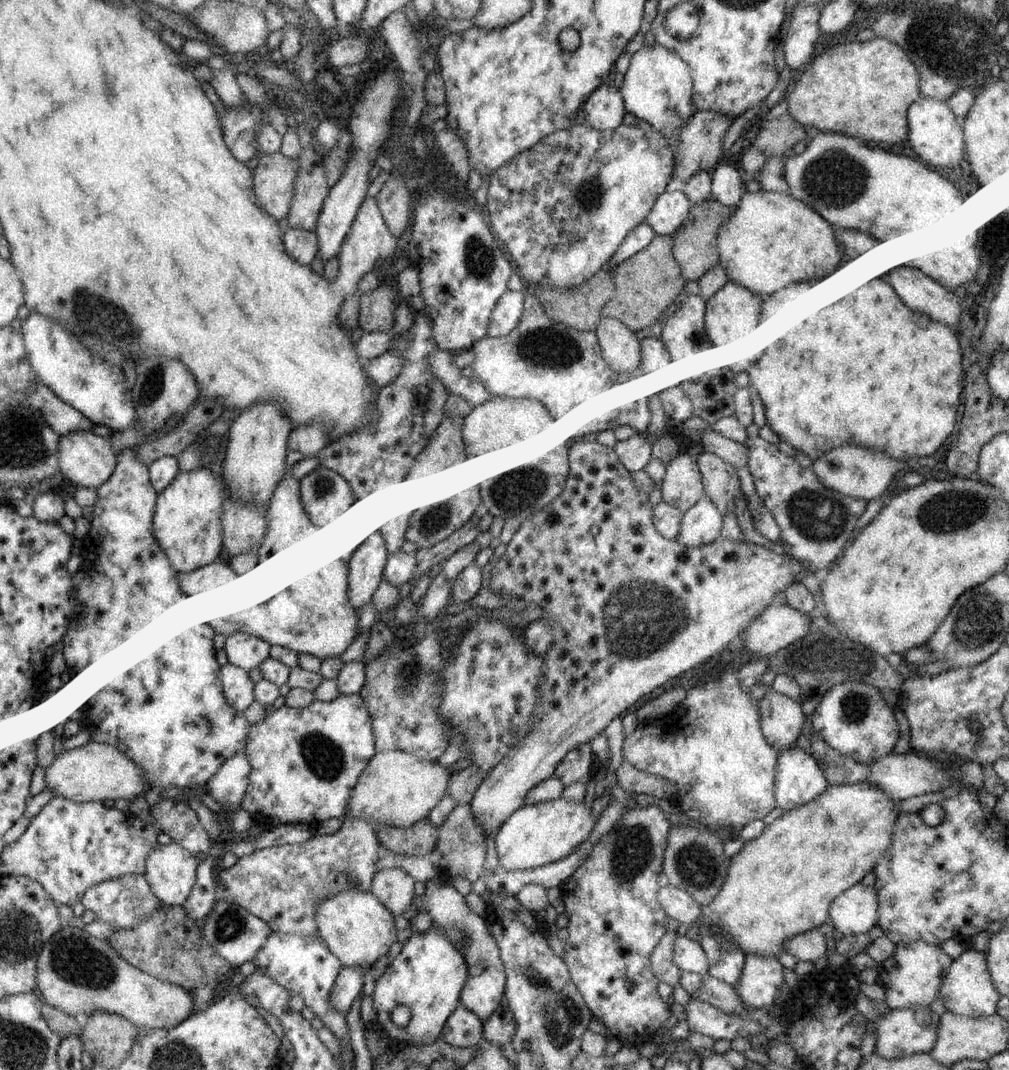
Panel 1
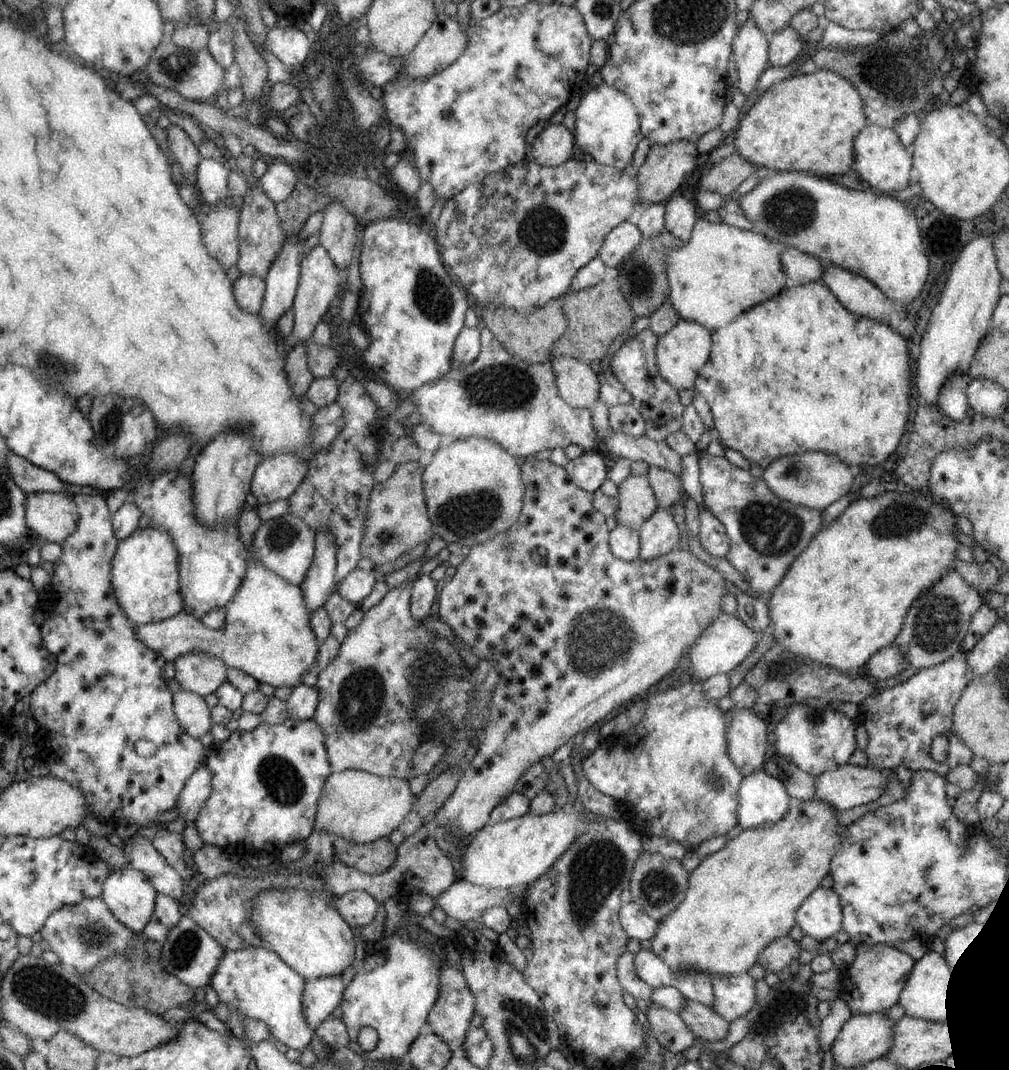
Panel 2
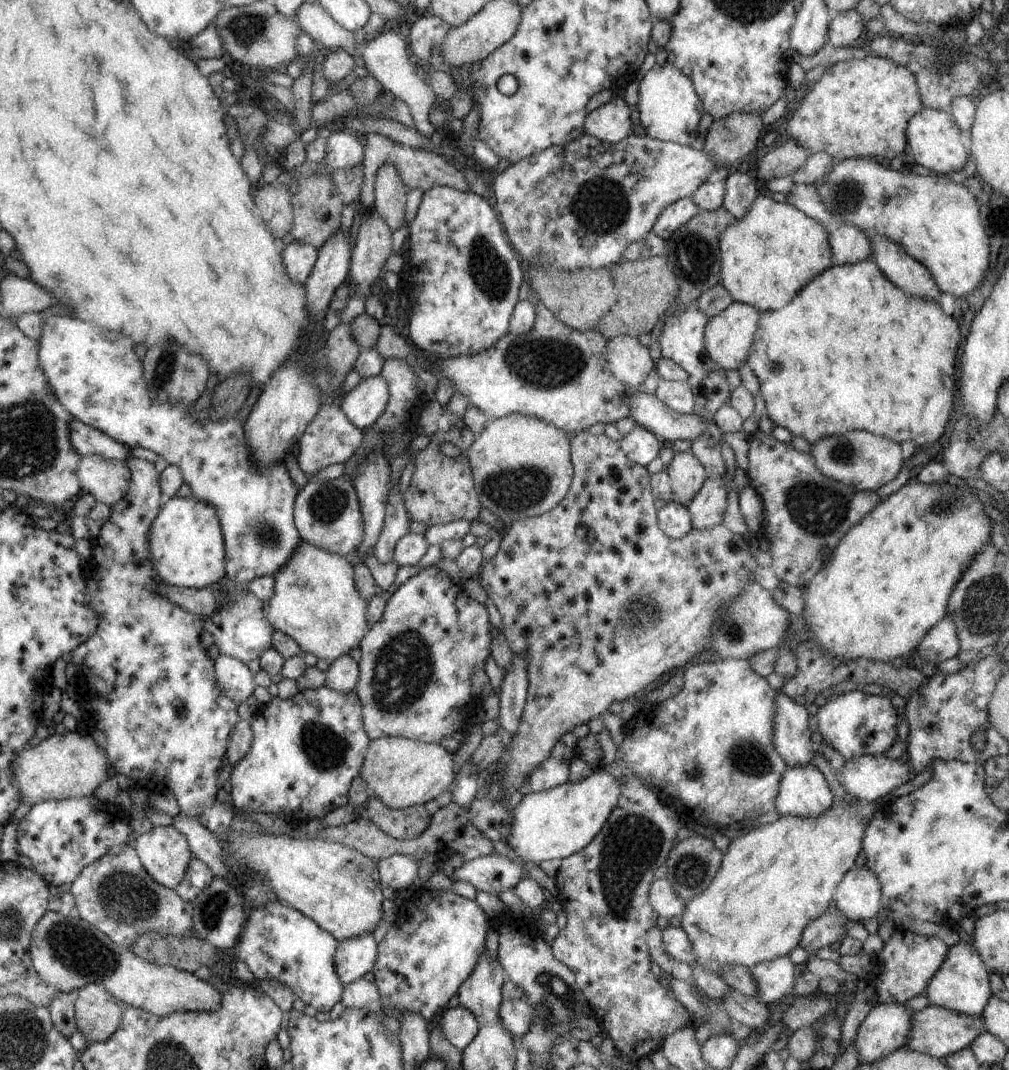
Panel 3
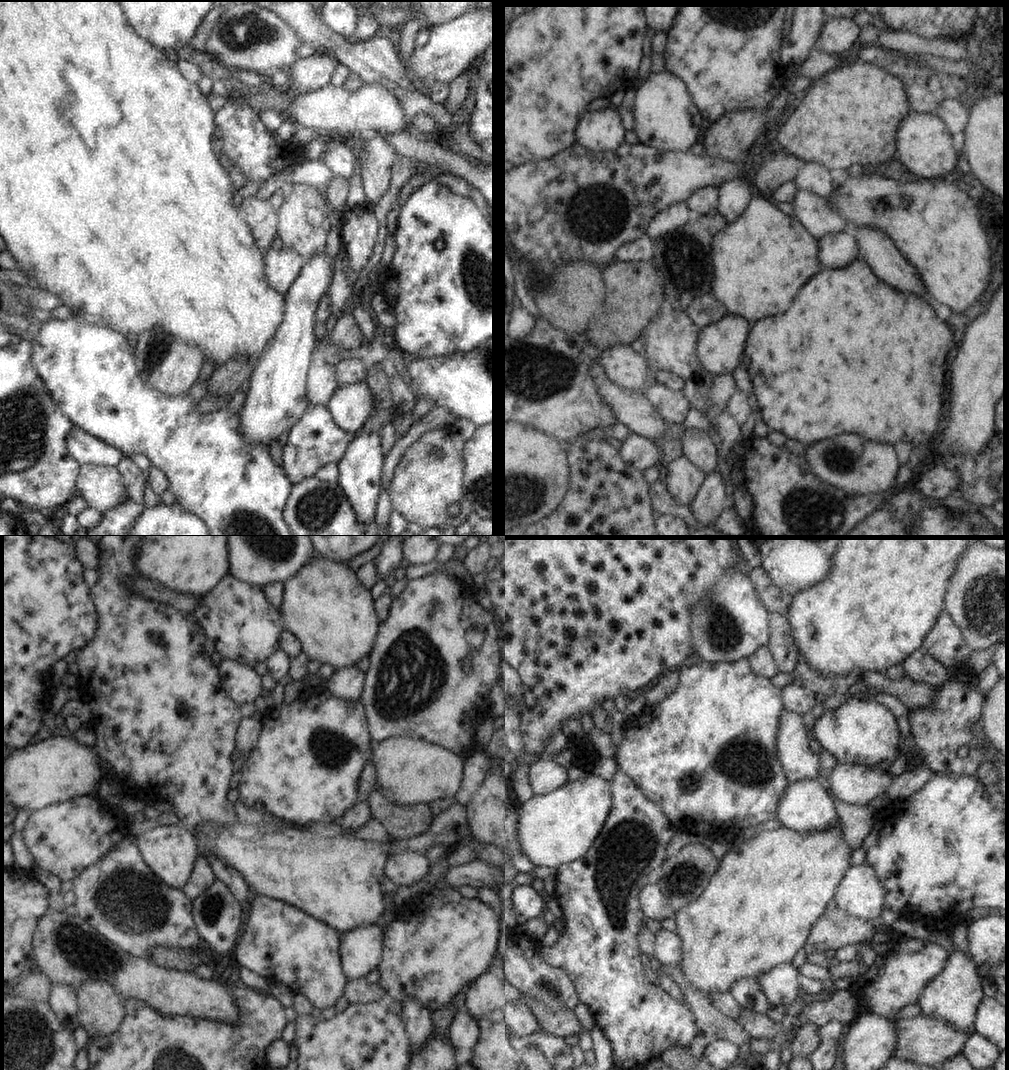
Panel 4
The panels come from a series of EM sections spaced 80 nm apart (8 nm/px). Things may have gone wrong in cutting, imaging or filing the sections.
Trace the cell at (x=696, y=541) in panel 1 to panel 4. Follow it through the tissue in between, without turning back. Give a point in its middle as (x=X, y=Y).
(x=709, y=503)

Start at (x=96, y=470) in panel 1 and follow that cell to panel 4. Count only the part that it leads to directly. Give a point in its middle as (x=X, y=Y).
(x=102, y=486)

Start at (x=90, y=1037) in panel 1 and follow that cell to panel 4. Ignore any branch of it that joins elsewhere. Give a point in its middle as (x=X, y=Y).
(x=100, y=1010)

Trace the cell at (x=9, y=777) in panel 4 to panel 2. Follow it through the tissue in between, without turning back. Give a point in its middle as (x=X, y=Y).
(x=38, y=807)

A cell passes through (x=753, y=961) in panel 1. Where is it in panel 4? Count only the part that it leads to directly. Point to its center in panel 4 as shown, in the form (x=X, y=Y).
(x=779, y=984)

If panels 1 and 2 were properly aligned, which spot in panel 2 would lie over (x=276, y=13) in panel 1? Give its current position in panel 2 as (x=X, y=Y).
(x=219, y=57)

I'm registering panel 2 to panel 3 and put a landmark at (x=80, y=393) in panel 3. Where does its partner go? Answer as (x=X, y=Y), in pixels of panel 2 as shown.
(x=31, y=436)

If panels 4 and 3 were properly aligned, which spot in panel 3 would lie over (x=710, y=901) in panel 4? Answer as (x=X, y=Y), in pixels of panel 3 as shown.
(x=715, y=896)

